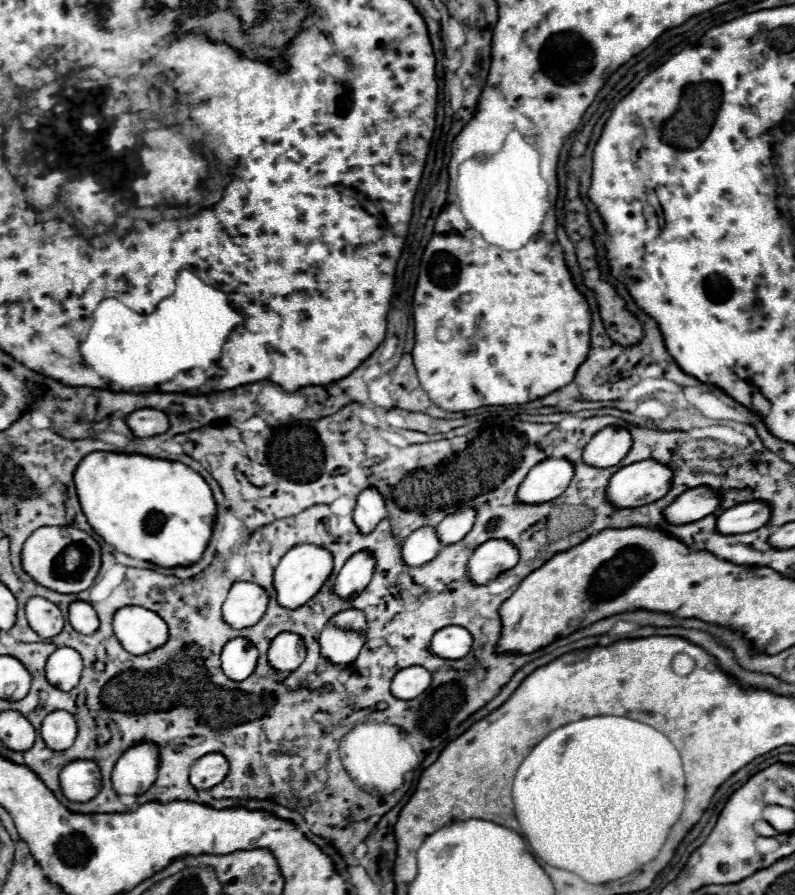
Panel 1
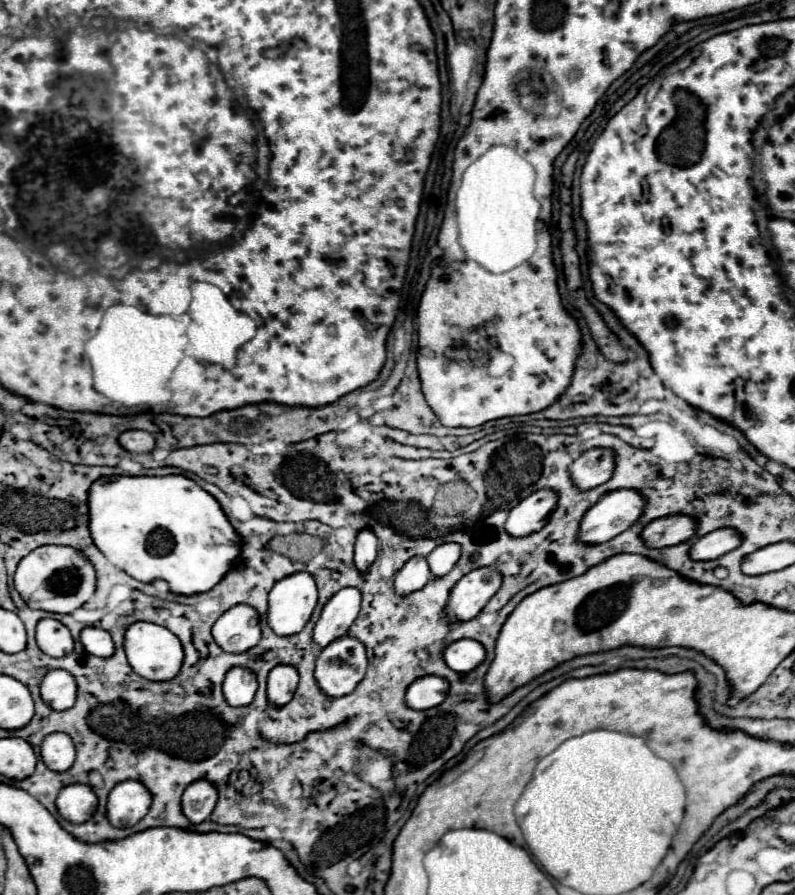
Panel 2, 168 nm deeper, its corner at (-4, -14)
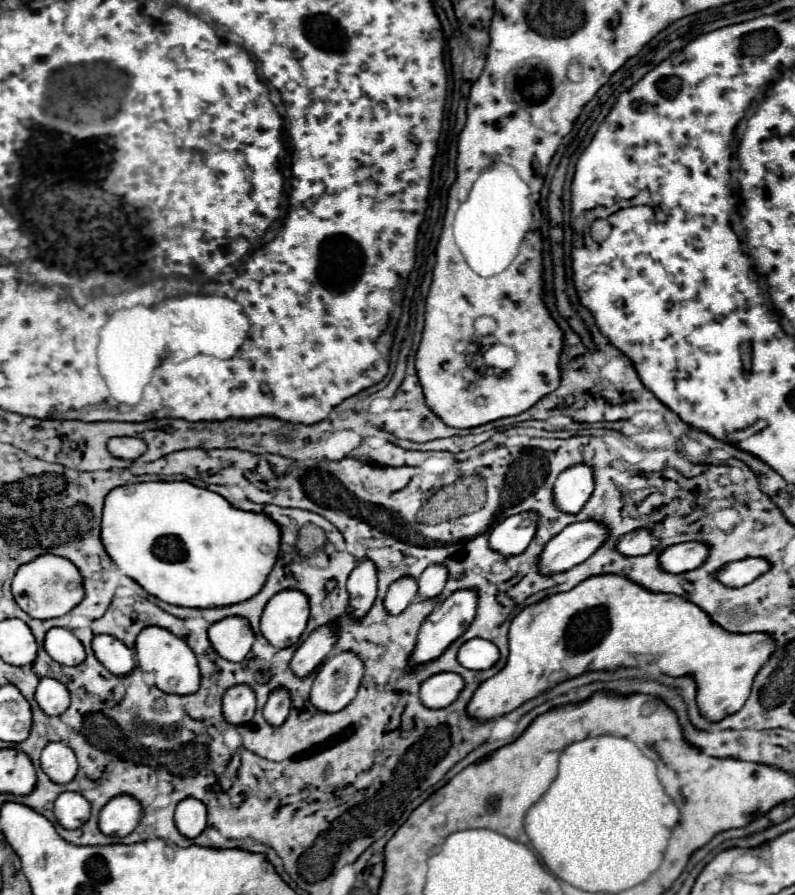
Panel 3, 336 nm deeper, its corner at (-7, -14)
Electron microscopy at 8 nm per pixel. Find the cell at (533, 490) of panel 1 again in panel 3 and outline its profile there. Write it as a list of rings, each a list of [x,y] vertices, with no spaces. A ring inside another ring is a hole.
[[[522,512],[506,518],[490,532],[490,548],[506,558],[522,554],[536,532],[536,522],[538,516],[534,512]]]

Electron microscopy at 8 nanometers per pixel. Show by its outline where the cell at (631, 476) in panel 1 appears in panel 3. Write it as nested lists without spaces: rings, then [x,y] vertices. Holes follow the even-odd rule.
[[[594,520],[566,526],[544,546],[538,562],[538,572],[544,576],[554,576],[574,568],[576,564],[590,558],[590,554],[602,546],[606,536],[606,526]]]

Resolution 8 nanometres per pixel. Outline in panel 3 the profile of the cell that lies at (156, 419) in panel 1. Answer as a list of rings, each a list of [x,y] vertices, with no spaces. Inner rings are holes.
[[[110,438],[108,440],[108,452],[116,458],[124,460],[136,460],[146,452],[146,444],[140,438]]]

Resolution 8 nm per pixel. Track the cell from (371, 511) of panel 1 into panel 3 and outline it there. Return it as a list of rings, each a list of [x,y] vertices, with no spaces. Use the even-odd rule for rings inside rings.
[[[366,558],[358,562],[358,566],[352,570],[346,582],[346,592],[348,604],[352,606],[350,616],[364,618],[376,598],[376,566],[372,560]]]

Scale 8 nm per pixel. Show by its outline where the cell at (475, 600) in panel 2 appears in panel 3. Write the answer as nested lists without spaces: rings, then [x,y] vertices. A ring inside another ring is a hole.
[[[456,590],[450,594],[422,624],[418,638],[416,638],[416,648],[414,654],[410,654],[410,668],[414,666],[424,666],[426,662],[434,662],[434,658],[440,658],[442,652],[466,632],[466,628],[472,624],[476,616],[476,606],[478,606],[478,596],[474,590]]]

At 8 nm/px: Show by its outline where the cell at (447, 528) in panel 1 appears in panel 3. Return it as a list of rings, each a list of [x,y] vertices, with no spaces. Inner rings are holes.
[[[440,564],[428,566],[422,572],[422,576],[418,578],[418,596],[420,596],[420,600],[436,598],[444,588],[446,578],[448,578],[448,570],[444,566],[440,566]]]

